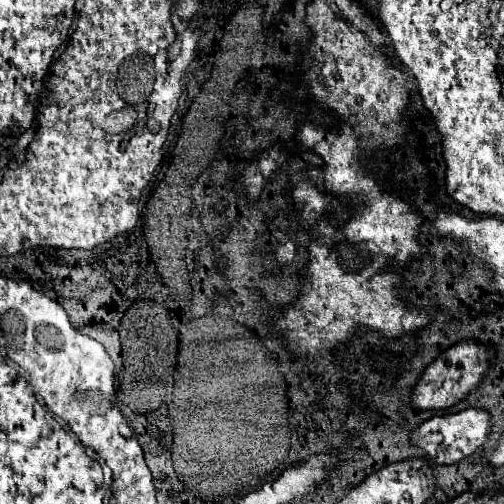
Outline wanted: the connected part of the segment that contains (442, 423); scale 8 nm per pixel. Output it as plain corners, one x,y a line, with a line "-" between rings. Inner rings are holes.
464,409
460,413
452,415
436,415
428,421
424,421
418,429
410,433
410,443
414,447
420,447
428,459
432,459
438,465
450,465
458,463
460,459
472,455
476,449
480,449
486,441
486,435
490,431
490,415
484,409

